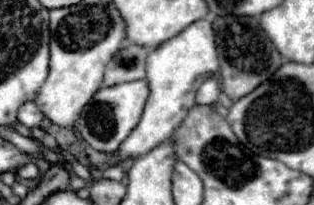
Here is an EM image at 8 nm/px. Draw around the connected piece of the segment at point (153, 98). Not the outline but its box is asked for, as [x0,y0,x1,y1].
[117,19,219,159]

